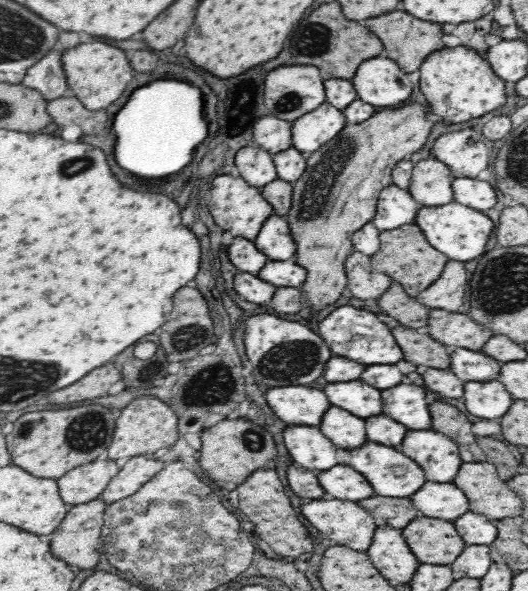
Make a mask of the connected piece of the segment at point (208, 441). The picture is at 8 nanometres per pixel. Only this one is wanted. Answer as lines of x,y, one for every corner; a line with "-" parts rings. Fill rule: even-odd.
245,417
234,420
225,418
215,426
203,430
200,459
197,462
203,473
209,475
219,487
233,491
251,475
249,471
263,469
269,459
277,457
277,447
275,447
275,441
271,435
266,427
261,427
259,423
247,421

